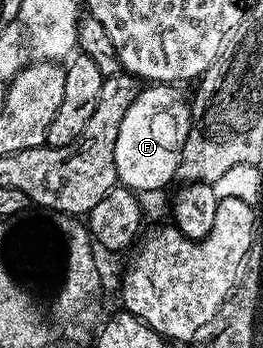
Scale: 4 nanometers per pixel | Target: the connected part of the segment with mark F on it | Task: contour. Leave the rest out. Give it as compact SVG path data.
M148 85L137 94L126 109L122 125L118 129L118 141L114 141L114 165L117 180L137 193L160 191L168 182L176 179L176 170L182 157L182 145L192 124L192 109L176 85Z

